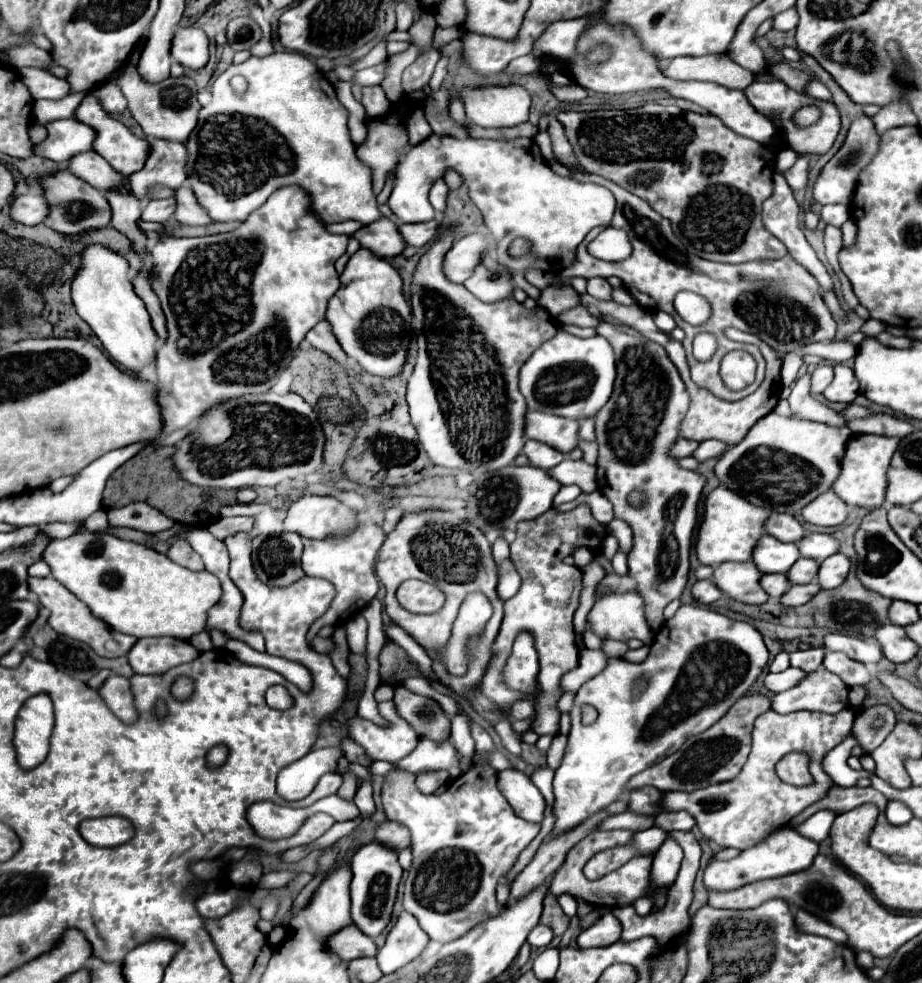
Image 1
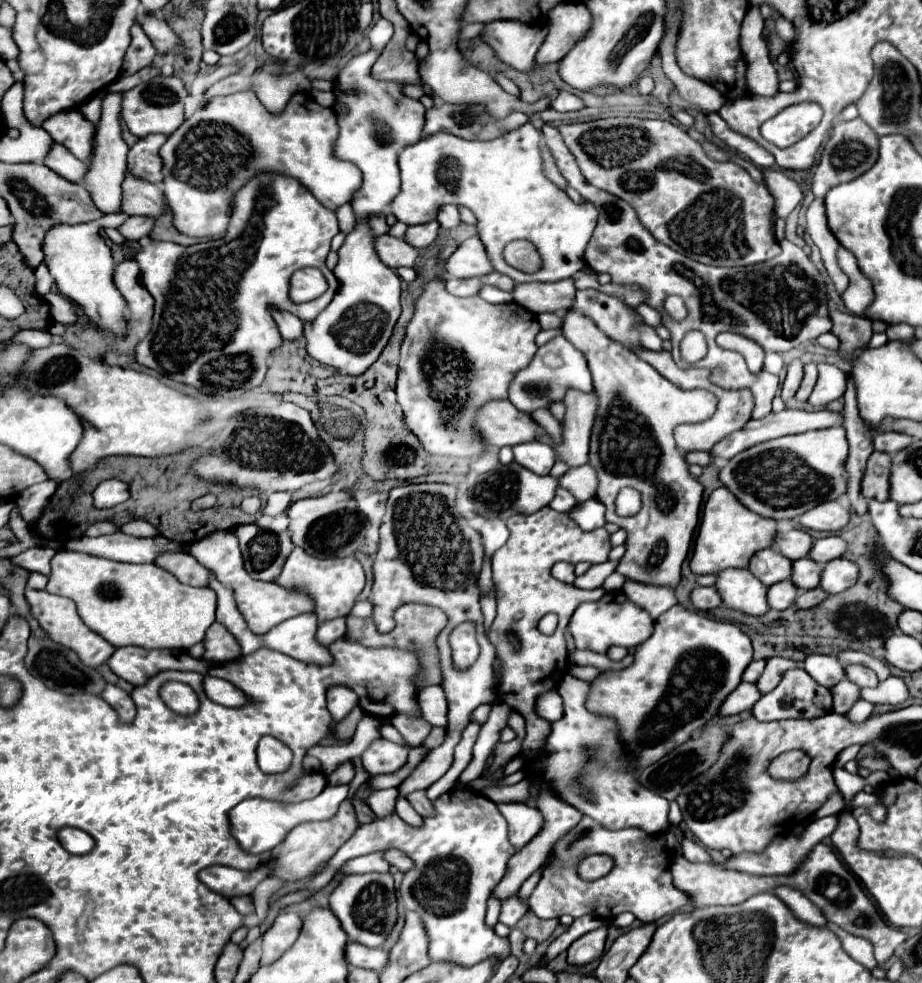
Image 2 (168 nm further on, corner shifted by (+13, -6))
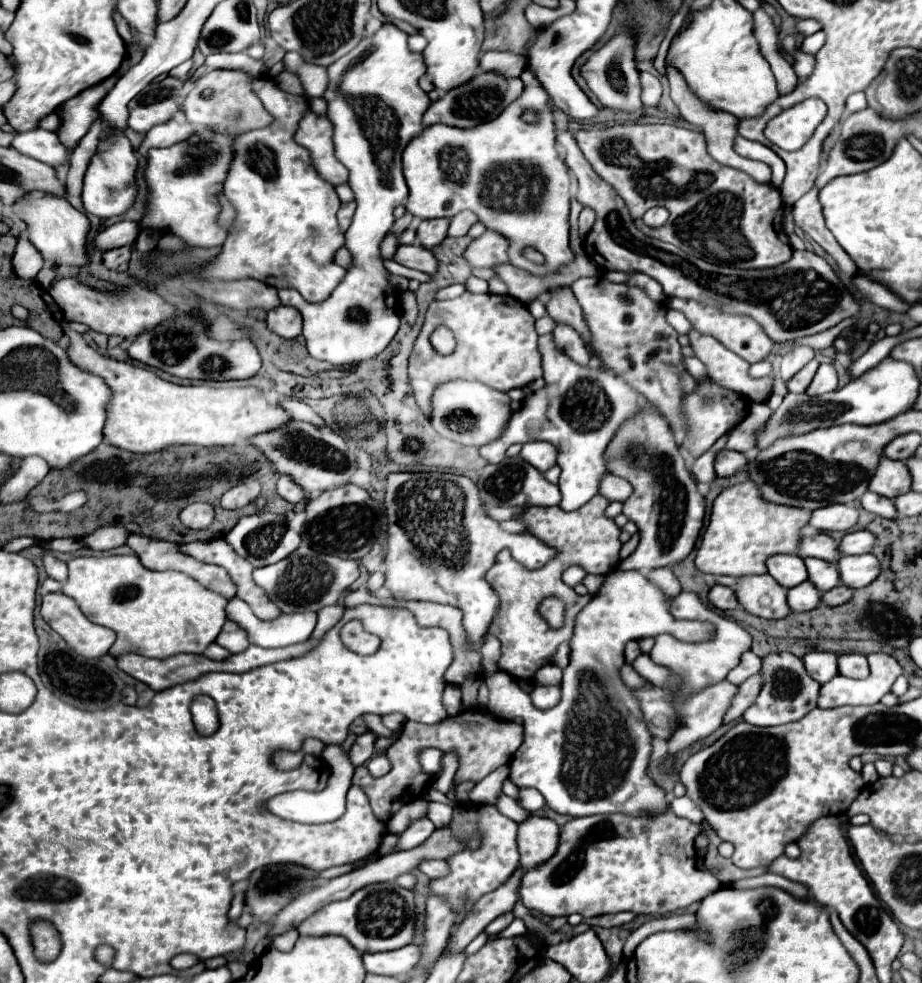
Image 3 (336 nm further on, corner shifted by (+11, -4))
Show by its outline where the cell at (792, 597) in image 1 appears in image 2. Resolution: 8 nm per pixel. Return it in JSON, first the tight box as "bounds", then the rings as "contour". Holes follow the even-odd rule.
{"bounds":[796,588,828,608],"contour":[[[814,588],[814,590],[806,590],[798,596],[796,600],[796,606],[798,608],[810,608],[810,606],[818,606],[828,594],[822,590],[822,588]]]}

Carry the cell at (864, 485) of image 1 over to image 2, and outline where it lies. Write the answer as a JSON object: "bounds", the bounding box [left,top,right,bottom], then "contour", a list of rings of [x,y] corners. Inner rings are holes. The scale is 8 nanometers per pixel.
{"bounds":[862,452,890,500],"contour":[[[872,452],[868,458],[866,474],[862,478],[862,494],[874,500],[888,500],[888,478],[890,478],[890,456],[884,452]]]}

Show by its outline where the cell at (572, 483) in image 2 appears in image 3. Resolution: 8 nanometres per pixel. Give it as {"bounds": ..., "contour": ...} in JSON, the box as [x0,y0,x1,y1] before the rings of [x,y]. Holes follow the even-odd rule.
{"bounds":[598,474,632,502],"contour":[[[604,474],[604,476],[600,478],[598,492],[600,492],[604,498],[608,498],[608,500],[624,502],[624,500],[632,494],[632,486],[630,486],[626,480],[622,480],[622,478],[614,476],[614,474]]]}

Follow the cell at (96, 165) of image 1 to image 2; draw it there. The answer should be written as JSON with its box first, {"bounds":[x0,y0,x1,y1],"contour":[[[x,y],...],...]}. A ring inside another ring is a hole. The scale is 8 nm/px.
{"bounds":[44,142,88,182],"contour":[[[56,142],[52,144],[52,150],[48,150],[44,164],[70,182],[80,182],[88,170],[86,162],[80,162],[70,150],[64,150],[64,146],[60,146]]]}

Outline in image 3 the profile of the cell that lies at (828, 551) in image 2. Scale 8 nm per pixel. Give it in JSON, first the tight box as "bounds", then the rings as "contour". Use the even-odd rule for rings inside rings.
{"bounds":[838,530,874,554],"contour":[[[860,530],[860,532],[848,532],[838,540],[838,550],[840,554],[864,554],[870,552],[874,544],[874,534],[868,530]]]}

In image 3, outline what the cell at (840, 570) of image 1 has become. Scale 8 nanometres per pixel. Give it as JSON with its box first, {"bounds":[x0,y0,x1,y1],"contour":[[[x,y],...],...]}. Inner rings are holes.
{"bounds":[838,554,878,588],"contour":[[[872,554],[842,556],[838,560],[840,582],[848,588],[864,588],[878,576],[878,560]]]}

